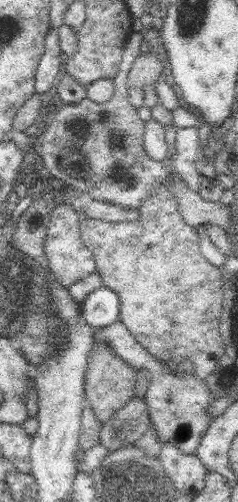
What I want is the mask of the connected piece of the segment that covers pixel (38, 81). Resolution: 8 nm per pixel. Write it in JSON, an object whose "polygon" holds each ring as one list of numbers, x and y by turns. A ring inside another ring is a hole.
{"polygon":[[50,27,44,41,44,53,38,61,38,69,34,75,34,95,44,95,52,89,52,81,64,61,66,57,58,47,58,29]]}

